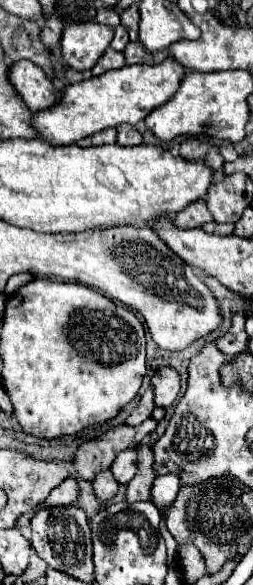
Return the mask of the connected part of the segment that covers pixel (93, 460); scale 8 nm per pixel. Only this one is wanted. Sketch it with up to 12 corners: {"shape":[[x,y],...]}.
{"shape":[[156,422],[116,426],[84,440],[72,458],[74,470],[92,480],[118,452],[136,448]]}

